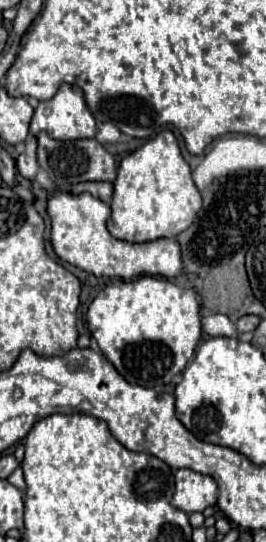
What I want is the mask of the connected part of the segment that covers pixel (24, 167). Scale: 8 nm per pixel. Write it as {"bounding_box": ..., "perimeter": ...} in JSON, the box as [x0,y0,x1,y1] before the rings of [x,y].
{"bounding_box":[16,134,38,178],"perimeter":[[[32,134],[24,142],[24,152],[16,158],[16,166],[18,166],[18,172],[24,178],[34,178],[36,176],[36,170],[38,170],[38,162],[36,162],[36,138]]]}

